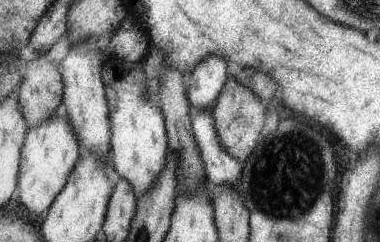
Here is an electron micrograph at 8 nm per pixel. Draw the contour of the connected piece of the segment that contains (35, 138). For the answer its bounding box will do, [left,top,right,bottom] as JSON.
[17,104,81,219]

